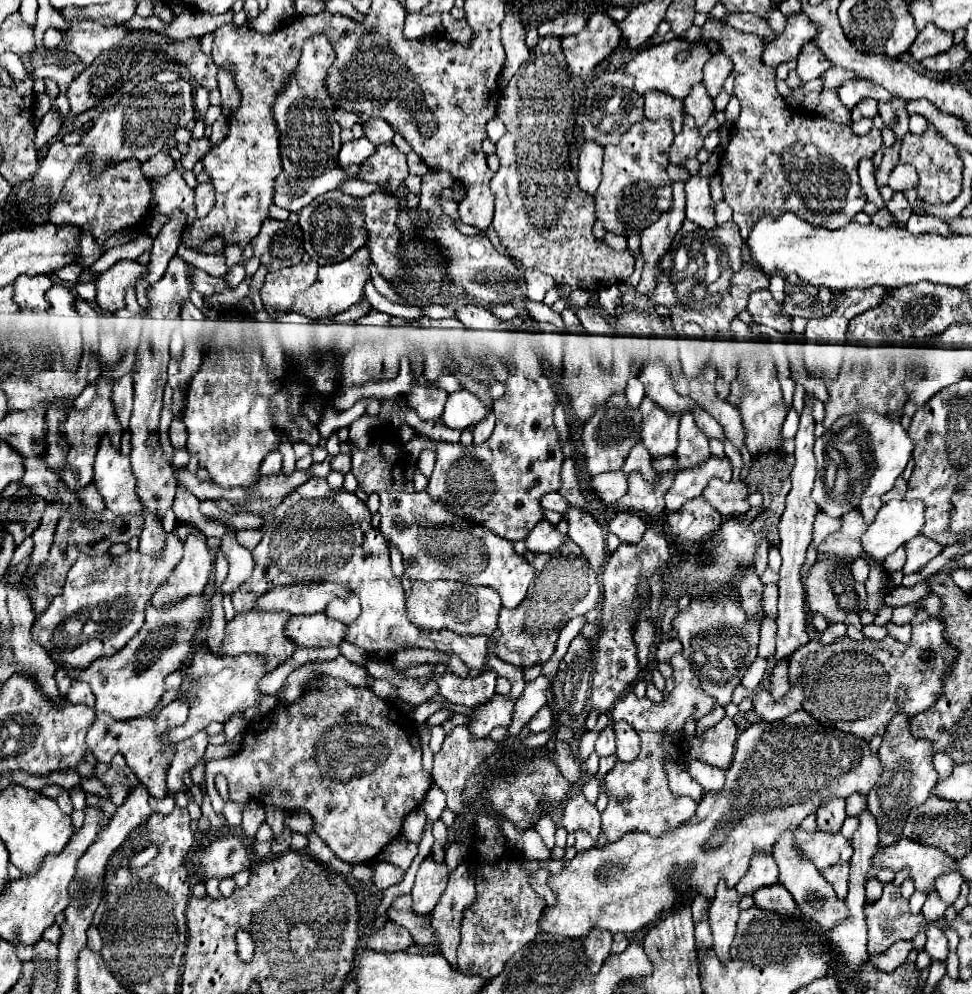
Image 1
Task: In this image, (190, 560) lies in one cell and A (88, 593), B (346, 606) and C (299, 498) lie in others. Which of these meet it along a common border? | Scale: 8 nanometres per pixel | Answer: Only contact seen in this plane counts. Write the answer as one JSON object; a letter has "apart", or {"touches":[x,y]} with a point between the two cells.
{"A":{"touches":[170,572]},"B":"apart","C":"apart"}

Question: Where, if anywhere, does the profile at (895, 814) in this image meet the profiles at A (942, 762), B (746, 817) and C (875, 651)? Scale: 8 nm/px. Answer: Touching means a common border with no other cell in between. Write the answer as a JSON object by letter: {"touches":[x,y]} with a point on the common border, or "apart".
{"A":{"touches":[933,766]},"B":{"touches":[878,775]},"C":{"touches":[892,717]}}

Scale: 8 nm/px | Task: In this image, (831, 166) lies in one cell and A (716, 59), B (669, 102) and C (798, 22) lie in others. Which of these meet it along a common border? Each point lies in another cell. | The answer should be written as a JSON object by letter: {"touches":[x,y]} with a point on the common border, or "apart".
{"A":{"touches":[728,58]},"B":"apart","C":{"touches":[762,59]}}

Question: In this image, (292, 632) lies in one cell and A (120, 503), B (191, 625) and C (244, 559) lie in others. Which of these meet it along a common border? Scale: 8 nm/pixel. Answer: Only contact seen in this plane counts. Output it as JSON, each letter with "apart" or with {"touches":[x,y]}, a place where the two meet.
{"A":"apart","B":"apart","C":"apart"}

